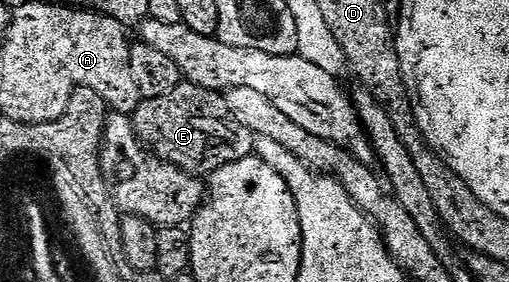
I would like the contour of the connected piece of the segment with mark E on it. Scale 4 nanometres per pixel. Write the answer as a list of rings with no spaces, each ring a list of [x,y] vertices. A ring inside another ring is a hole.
[[[187,80],[181,81],[166,96],[145,98],[138,104],[138,108],[131,114],[133,128],[144,146],[155,157],[163,159],[178,169],[195,176],[211,175],[213,170],[222,168],[234,160],[249,157],[254,150],[254,135],[250,128],[242,128],[234,116],[230,116],[230,108],[226,108],[223,93],[207,90]]]

